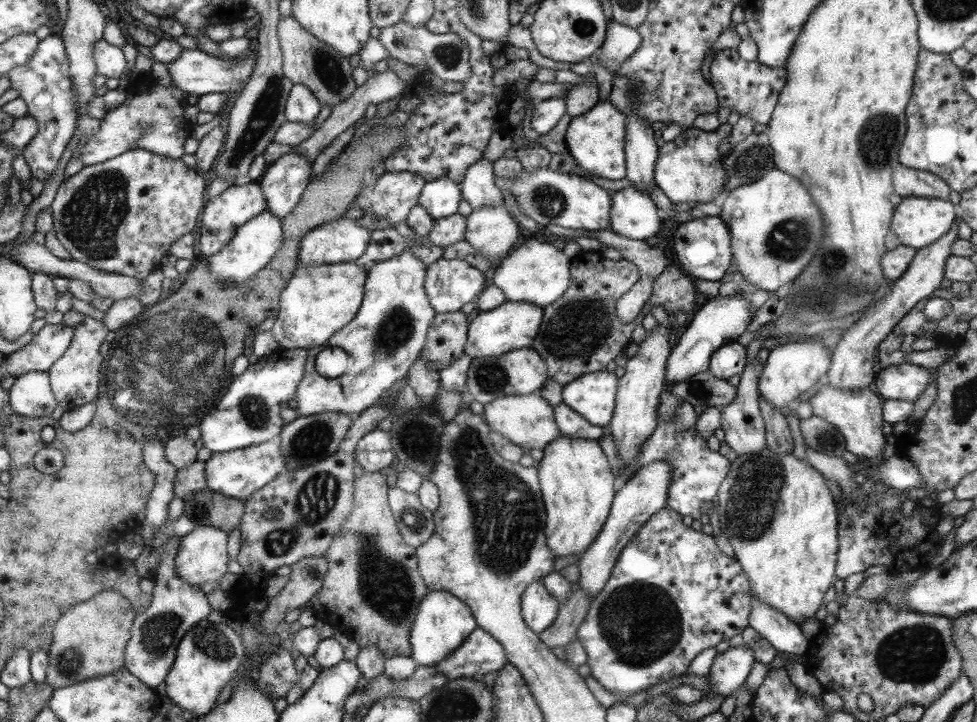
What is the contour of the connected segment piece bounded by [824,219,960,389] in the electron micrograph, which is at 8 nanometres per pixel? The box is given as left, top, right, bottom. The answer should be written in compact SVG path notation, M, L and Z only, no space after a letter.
M960 219L955 220L955 226L952 226L938 242L917 249L911 266L900 279L890 284L891 291L882 298L872 313L869 311L862 315L859 321L843 332L831 356L831 368L827 372L825 384L836 389L862 389L872 386L872 380L877 377L874 374L876 348L879 348L880 342L893 331L896 324L916 306L916 303L922 299L928 300L930 294L940 288L940 282L945 277L947 260L952 255L952 245L959 239L958 226L960 226Z

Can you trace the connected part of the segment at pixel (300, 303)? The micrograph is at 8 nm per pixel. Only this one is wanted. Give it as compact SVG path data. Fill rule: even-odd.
M354 263L300 266L283 290L280 310L270 330L284 349L311 349L322 346L359 314L366 294L368 272Z

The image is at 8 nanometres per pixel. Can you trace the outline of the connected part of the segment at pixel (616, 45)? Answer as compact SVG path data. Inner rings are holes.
M610 21L607 26L607 40L598 52L598 64L614 73L617 68L642 44L642 37L637 29Z

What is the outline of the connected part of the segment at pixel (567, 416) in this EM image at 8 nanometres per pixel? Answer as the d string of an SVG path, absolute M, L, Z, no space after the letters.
M564 402L554 406L554 408L556 425L559 426L560 432L564 434L564 437L600 440L607 433L606 429L588 423Z

